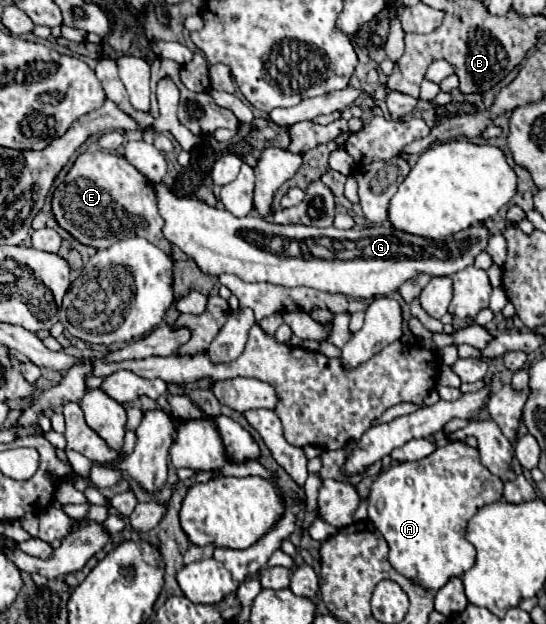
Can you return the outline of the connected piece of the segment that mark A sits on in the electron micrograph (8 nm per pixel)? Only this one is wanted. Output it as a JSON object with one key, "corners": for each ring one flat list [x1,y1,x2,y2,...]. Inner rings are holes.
{"corners":[[455,441,445,447,437,447,421,461,399,463,387,471,381,471,369,493,369,521,389,545,389,563,413,583,429,591,439,591,451,577,463,575,465,569,473,565,473,545,463,537,467,521,479,511,479,507,501,501,501,495,503,483,481,465,479,451,467,447,465,441]]}

